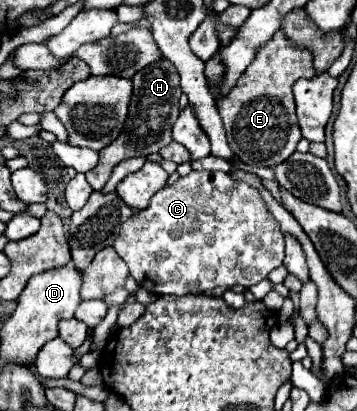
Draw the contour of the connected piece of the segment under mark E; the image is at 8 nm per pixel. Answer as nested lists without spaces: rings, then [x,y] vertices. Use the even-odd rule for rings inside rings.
[[[278,30],[268,44],[258,48],[252,64],[238,78],[236,86],[218,100],[228,144],[240,162],[274,168],[290,158],[302,138],[296,120],[292,86],[300,78],[314,76],[316,70],[312,66],[312,52],[308,48],[296,48],[290,44],[284,30]]]

